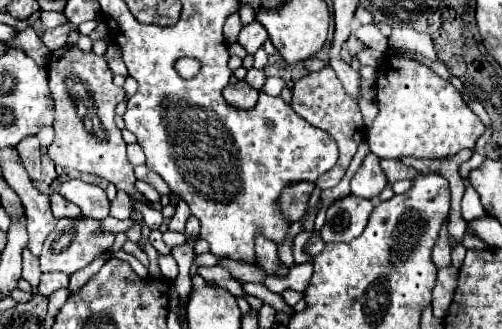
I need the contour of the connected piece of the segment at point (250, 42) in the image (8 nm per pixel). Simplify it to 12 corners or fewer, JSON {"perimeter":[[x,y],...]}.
{"perimeter":[[264,25],[242,27],[238,43],[254,55],[268,39]]}

